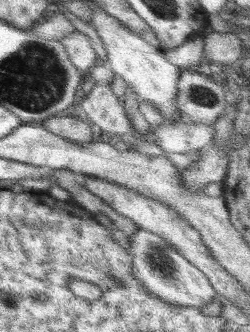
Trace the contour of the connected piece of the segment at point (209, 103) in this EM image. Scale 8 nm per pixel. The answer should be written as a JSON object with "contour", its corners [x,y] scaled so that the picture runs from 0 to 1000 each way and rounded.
{"contour":[[[808,202],[728,211],[696,304],[724,364],[824,373],[860,370],[908,316],[892,265]]]}

